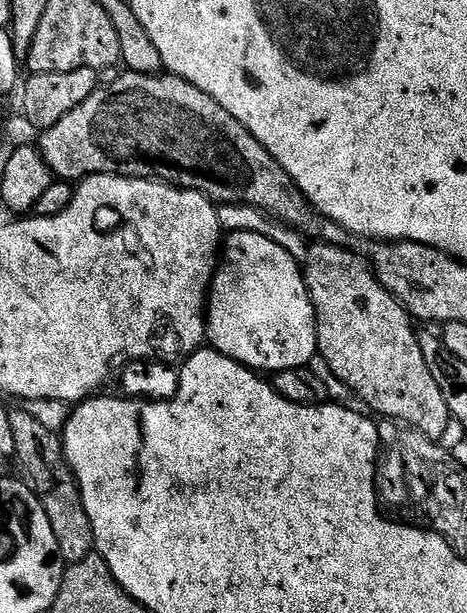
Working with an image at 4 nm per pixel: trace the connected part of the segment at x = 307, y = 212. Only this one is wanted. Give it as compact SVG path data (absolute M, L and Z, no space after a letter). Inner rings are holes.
M166 72L158 74L124 73L122 78L112 86L93 91L89 96L89 100L77 104L77 108L73 108L73 112L69 112L69 116L61 116L61 120L57 120L57 124L53 124L48 130L42 131L38 137L37 148L43 153L45 164L49 164L52 175L59 180L82 180L91 178L95 174L119 174L122 178L153 178L161 182L168 182L171 186L178 186L181 190L196 190L197 193L205 195L206 198L210 198L216 204L252 206L254 210L262 210L267 217L274 218L276 222L282 222L284 226L290 226L292 230L298 230L304 236L319 234L323 230L323 234L319 235L321 235L322 241L327 242L330 246L355 248L361 242L358 234L350 234L344 226L338 226L336 222L325 221L323 215L295 187L295 181L289 176L289 172L285 172L285 168L281 168L281 164L277 164L275 157L236 118L229 116L229 112L225 112L225 108L221 108L221 104L217 104L217 100L213 100L213 96L201 92L201 88L189 84L183 78L176 78L173 74Z

